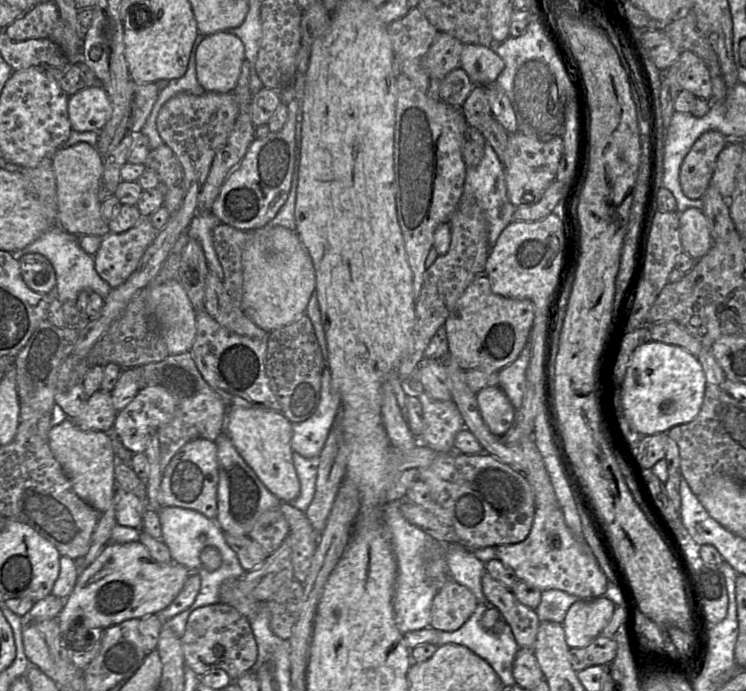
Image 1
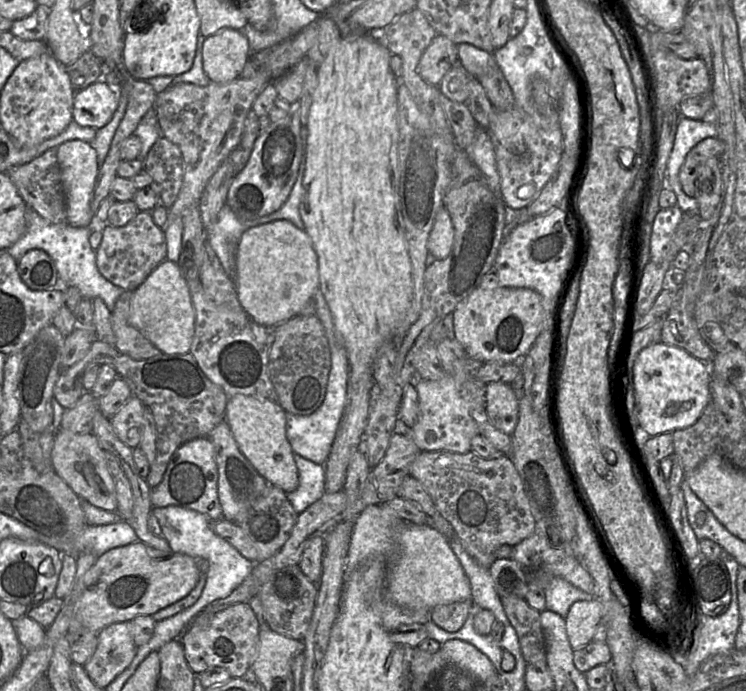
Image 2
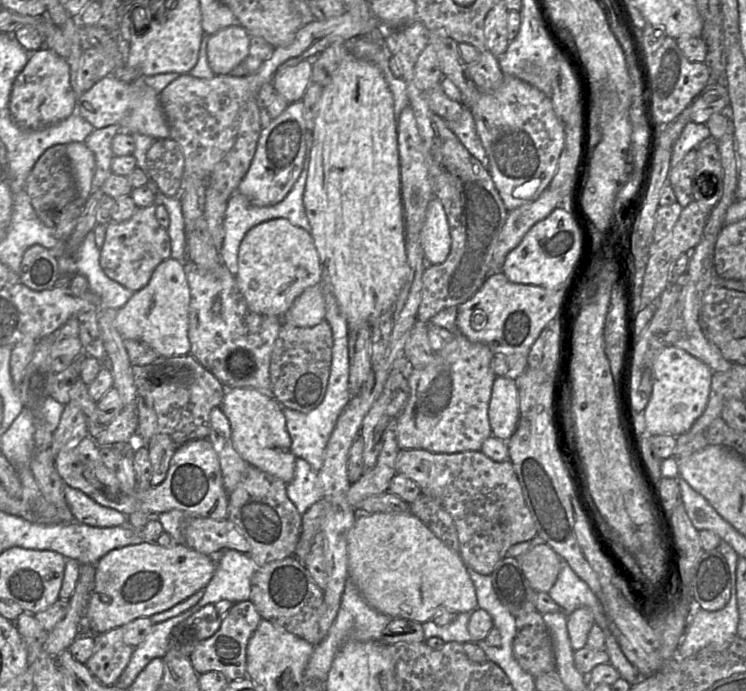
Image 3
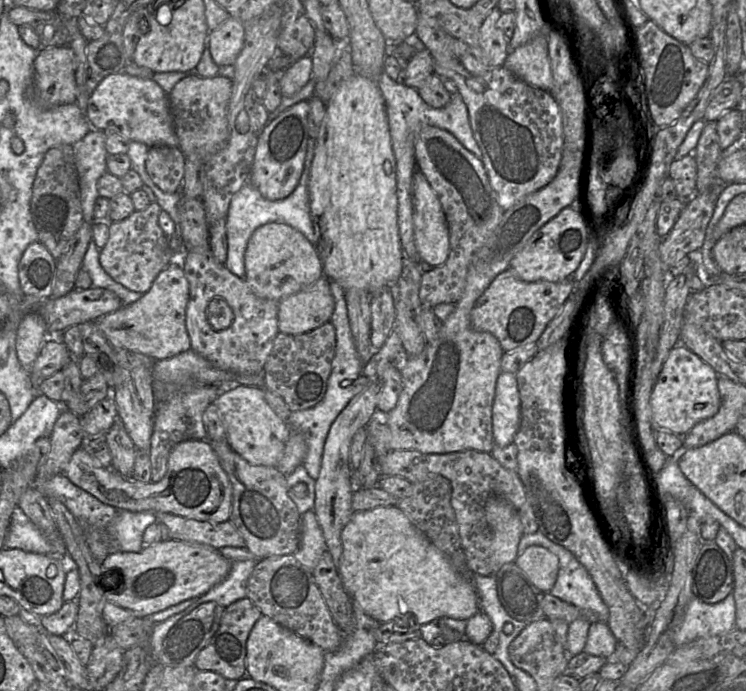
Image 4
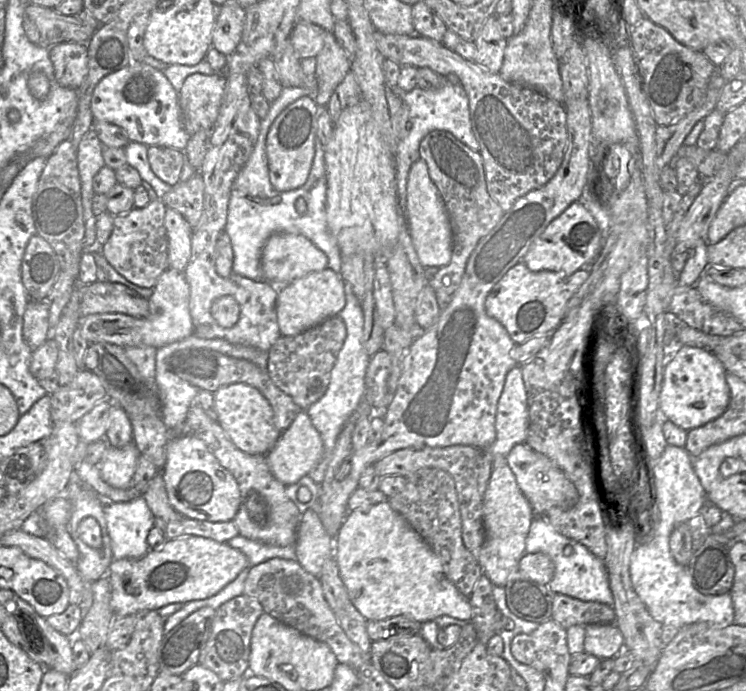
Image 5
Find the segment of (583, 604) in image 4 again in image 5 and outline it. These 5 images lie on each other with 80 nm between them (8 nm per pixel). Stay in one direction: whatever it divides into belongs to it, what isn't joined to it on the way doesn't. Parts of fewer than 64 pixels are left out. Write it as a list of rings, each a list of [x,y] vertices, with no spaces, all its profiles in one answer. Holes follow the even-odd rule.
[[[536,515],[526,538],[526,553],[544,553],[555,564],[554,576],[547,584],[555,594],[565,594],[582,601],[595,601],[613,607],[614,598],[609,586],[605,562],[592,554],[583,544],[559,533],[545,517]]]

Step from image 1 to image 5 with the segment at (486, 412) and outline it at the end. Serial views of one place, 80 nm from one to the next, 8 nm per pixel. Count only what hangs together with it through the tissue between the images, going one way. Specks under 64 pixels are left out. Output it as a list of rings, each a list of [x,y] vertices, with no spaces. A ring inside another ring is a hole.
[[[521,366],[506,374],[504,386],[497,403],[495,416],[496,437],[486,451],[494,457],[506,456],[510,450],[527,437],[529,411]]]

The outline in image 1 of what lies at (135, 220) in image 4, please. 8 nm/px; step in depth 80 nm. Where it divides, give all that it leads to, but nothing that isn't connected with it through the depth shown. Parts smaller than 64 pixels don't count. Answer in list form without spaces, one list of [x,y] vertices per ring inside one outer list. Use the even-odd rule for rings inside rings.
[[[148,217],[140,218],[132,228],[123,233],[108,232],[102,237],[99,249],[93,256],[95,270],[112,288],[118,287],[136,270],[146,249],[154,241],[157,233]]]

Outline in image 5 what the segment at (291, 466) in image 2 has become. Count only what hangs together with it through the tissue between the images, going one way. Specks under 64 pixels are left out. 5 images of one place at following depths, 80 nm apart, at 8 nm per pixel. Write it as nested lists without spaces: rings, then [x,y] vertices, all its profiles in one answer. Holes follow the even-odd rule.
[[[233,383],[213,393],[217,422],[233,444],[249,455],[266,455],[281,435],[273,418],[273,410],[266,398],[253,386]]]

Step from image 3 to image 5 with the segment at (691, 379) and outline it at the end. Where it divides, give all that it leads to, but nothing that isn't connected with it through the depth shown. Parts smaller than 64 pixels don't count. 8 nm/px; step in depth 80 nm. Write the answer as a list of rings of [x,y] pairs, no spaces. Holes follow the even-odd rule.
[[[680,345],[664,367],[659,413],[686,431],[717,419],[725,412],[730,401],[726,374],[722,363],[711,352],[689,345]]]

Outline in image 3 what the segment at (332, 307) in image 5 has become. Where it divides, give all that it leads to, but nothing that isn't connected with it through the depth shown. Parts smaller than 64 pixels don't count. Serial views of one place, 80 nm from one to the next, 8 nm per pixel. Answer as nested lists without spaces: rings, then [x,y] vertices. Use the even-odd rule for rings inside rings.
[[[322,285],[307,288],[283,315],[282,321],[296,327],[313,327],[325,319]]]

